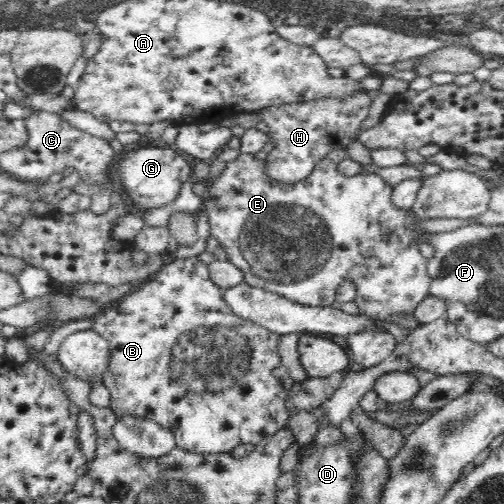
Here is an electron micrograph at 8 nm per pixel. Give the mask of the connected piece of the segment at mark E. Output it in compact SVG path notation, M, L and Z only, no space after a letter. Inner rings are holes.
M240 153L235 161L226 162L227 167L215 181L208 181L206 197L202 202L202 207L206 210L206 215L208 215L211 236L220 243L220 246L224 249L224 253L226 253L227 260L243 273L243 282L250 286L262 288L268 292L278 293L280 297L302 304L302 306L328 307L335 301L336 291L340 285L346 281L350 281L354 283L357 289L355 302L360 308L362 315L367 315L372 319L380 319L380 321L388 321L388 323L392 324L398 324L401 320L401 315L414 317L416 308L429 296L430 284L432 282L427 272L429 261L420 251L420 244L423 242L421 237L426 236L427 233L414 231L410 227L414 222L418 222L419 220L414 212L412 212L412 209L398 209L392 203L394 186L386 183L386 180L377 173L363 174L360 172L354 176L344 176L337 169L337 164L328 157L322 158L316 164L316 168L312 170L312 174L306 180L290 182L290 184L272 180L265 173L264 163L265 160L257 159L253 154Z

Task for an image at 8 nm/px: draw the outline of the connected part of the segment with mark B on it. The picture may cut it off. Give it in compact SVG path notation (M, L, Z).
M192 255L190 258L180 258L180 260L173 258L172 264L164 266L156 274L154 281L133 289L118 302L115 302L109 308L105 308L92 318L91 329L108 339L110 360L108 360L108 371L103 384L110 391L110 408L116 413L117 418L122 418L124 415L134 415L134 417L153 420L160 426L172 431L178 448L198 454L231 453L236 446L248 443L256 445L262 438L272 436L272 434L276 434L287 426L290 414L287 411L285 400L288 391L296 383L281 363L278 354L278 343L281 335L264 328L264 326L256 325L250 320L239 318L224 301L222 294L223 291L216 287L216 284L210 279L209 266L201 262L199 256Z

